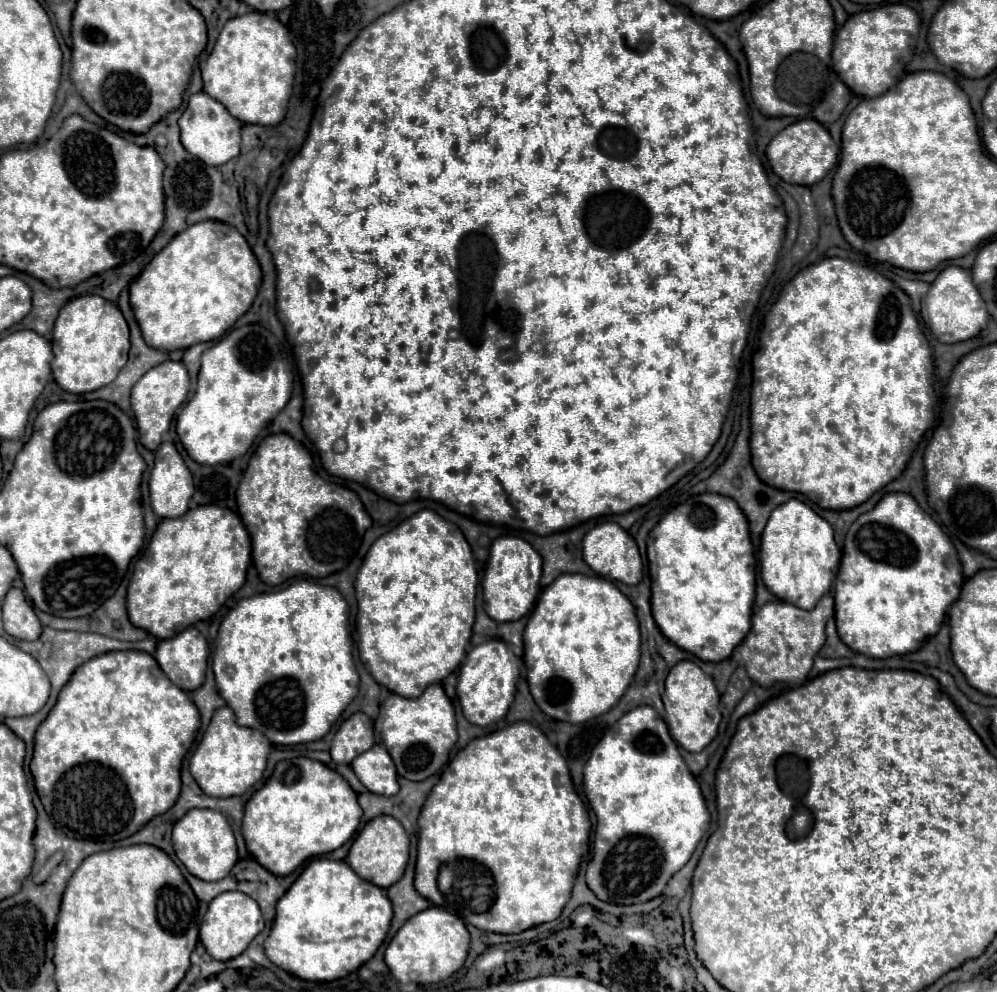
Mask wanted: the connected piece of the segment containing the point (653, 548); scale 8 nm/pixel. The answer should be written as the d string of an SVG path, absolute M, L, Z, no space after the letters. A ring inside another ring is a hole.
M698 494L668 512L647 540L648 573L651 579L651 610L662 634L682 650L700 660L720 662L744 640L751 628L756 590L756 556L748 520L732 498L720 494Z

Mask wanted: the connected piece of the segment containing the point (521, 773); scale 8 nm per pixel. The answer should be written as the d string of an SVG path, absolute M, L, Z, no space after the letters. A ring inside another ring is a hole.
M514 722L498 732L492 732L488 736L472 740L466 748L462 748L450 764L444 768L440 782L432 788L430 796L424 802L424 808L418 816L418 860L416 860L416 880L414 886L420 896L430 900L434 906L440 906L456 916L460 916L466 924L472 924L484 932L498 932L498 934L520 934L528 928L534 928L544 922L552 922L562 914L564 904L570 900L572 892L572 882L578 872L578 866L582 862L582 856L588 854L588 838L590 838L590 816L576 794L572 780L570 780L570 770L566 760L560 756L556 746L548 742L548 738L530 722Z

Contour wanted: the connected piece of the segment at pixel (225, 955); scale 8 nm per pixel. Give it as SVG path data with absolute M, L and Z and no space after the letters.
M222 892L210 902L208 912L202 919L200 942L204 944L206 952L212 958L226 962L226 960L240 956L248 948L252 938L258 932L262 932L262 928L264 928L264 920L262 920L262 914L260 914L256 900L252 900L244 892Z

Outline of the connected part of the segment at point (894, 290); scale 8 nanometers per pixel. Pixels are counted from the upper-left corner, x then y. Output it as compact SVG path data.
M826 258L798 272L796 278L784 286L780 298L764 318L760 348L752 358L752 368L754 368L752 372L754 382L752 382L752 404L750 404L750 450L754 470L758 472L760 480L766 482L768 486L778 490L788 490L788 492L800 492L824 510L856 508L864 504L874 492L884 488L888 482L896 480L904 472L912 456L912 450L918 446L924 432L932 426L934 388L930 378L934 372L934 362L930 344L922 334L920 324L910 308L910 298L894 282L890 282L876 270L860 266L852 260Z

